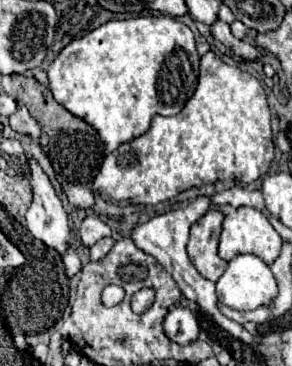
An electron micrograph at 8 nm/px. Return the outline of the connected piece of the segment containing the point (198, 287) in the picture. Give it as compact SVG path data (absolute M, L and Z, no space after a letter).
M198 196L188 208L182 208L182 210L172 210L172 212L166 212L166 214L160 214L160 216L154 216L150 218L146 224L136 224L132 228L132 240L134 244L144 250L146 254L154 256L164 268L166 272L170 270L172 278L178 282L182 294L188 298L188 300L194 300L204 312L208 312L226 332L230 332L234 338L246 342L246 344L254 344L254 336L250 332L244 330L244 326L240 326L238 322L232 322L230 318L222 316L218 306L216 306L216 292L214 292L214 282L206 280L204 276L200 276L200 272L194 268L194 264L190 262L188 254L186 254L186 244L188 244L188 232L190 232L190 226L200 220L202 214L206 214L210 210L212 202L210 202L210 196Z

